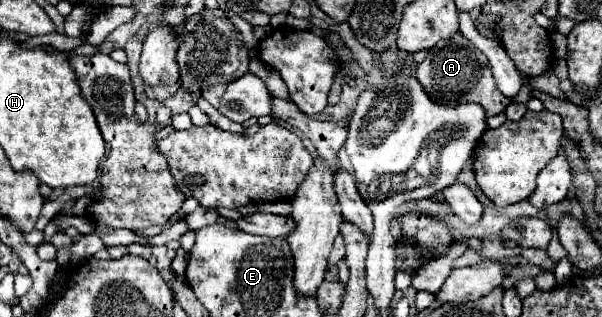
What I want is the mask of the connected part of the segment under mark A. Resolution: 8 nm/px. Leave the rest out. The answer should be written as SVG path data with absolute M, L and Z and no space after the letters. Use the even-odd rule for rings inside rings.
M455 38L455 40L441 40L429 54L427 58L417 66L417 80L421 82L423 90L435 104L445 104L445 106L459 106L467 102L477 102L485 108L487 118L497 116L505 112L509 102L526 104L531 98L531 87L525 84L517 96L510 100L505 98L499 90L497 84L491 76L491 68L487 62L487 56L479 56L477 48L471 46L465 38Z

